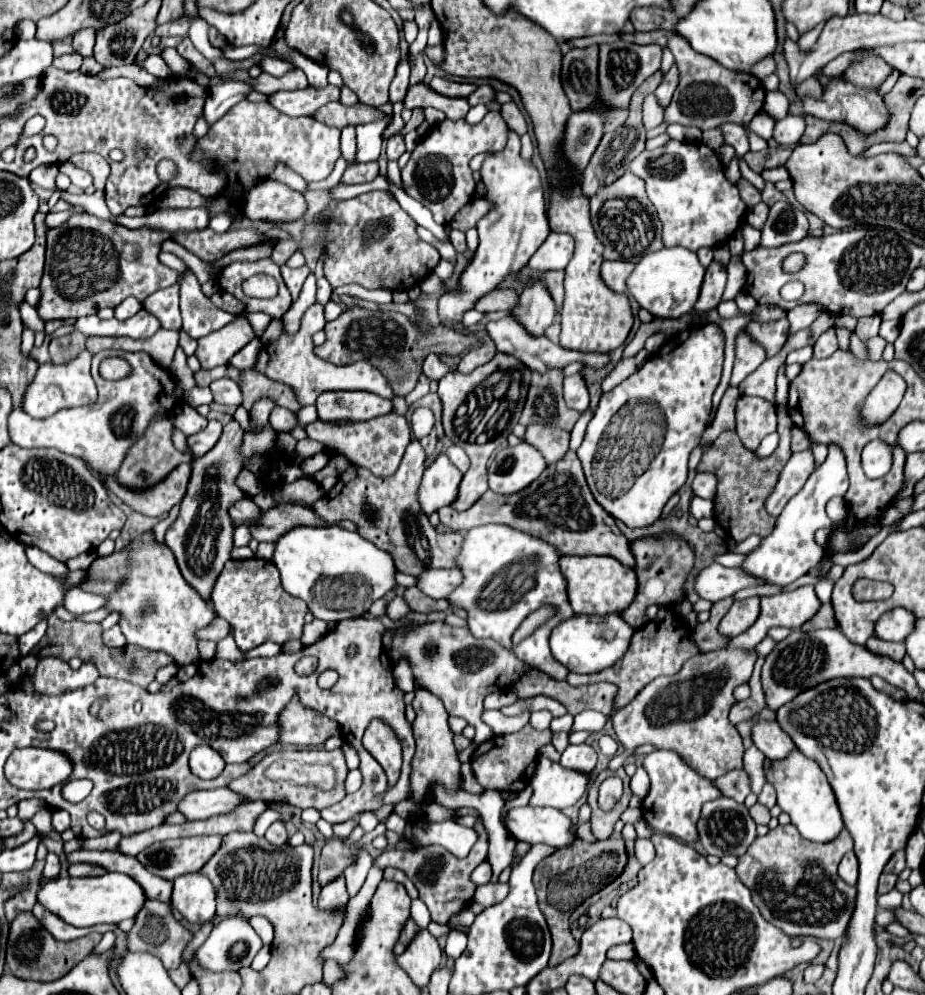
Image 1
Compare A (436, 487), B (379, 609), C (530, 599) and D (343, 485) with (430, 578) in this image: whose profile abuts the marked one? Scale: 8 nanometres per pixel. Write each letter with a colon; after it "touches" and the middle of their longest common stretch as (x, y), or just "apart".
A: apart
B: apart
C: touches (460, 583)
D: touches (437, 567)

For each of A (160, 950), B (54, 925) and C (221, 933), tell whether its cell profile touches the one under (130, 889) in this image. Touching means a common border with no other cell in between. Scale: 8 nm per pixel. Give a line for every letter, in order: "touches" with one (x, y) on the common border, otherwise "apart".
A: touches (142, 908)
B: touches (69, 922)
C: apart

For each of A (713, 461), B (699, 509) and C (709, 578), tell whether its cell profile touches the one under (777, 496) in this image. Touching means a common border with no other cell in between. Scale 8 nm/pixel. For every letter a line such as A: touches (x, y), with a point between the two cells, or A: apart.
A: touches (774, 488)
B: apart
C: apart

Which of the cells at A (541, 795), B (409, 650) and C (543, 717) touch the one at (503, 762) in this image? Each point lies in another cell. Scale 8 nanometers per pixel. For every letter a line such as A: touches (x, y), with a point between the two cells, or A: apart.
A: touches (534, 771)
B: touches (486, 740)
C: touches (537, 729)

